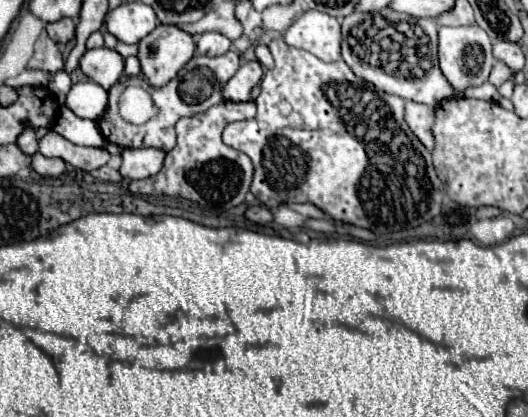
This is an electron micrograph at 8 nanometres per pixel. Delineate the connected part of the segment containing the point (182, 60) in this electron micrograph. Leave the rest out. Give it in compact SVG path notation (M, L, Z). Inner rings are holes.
M158 25L138 43L138 61L144 79L152 87L166 85L192 59L196 43L192 35L174 25Z

